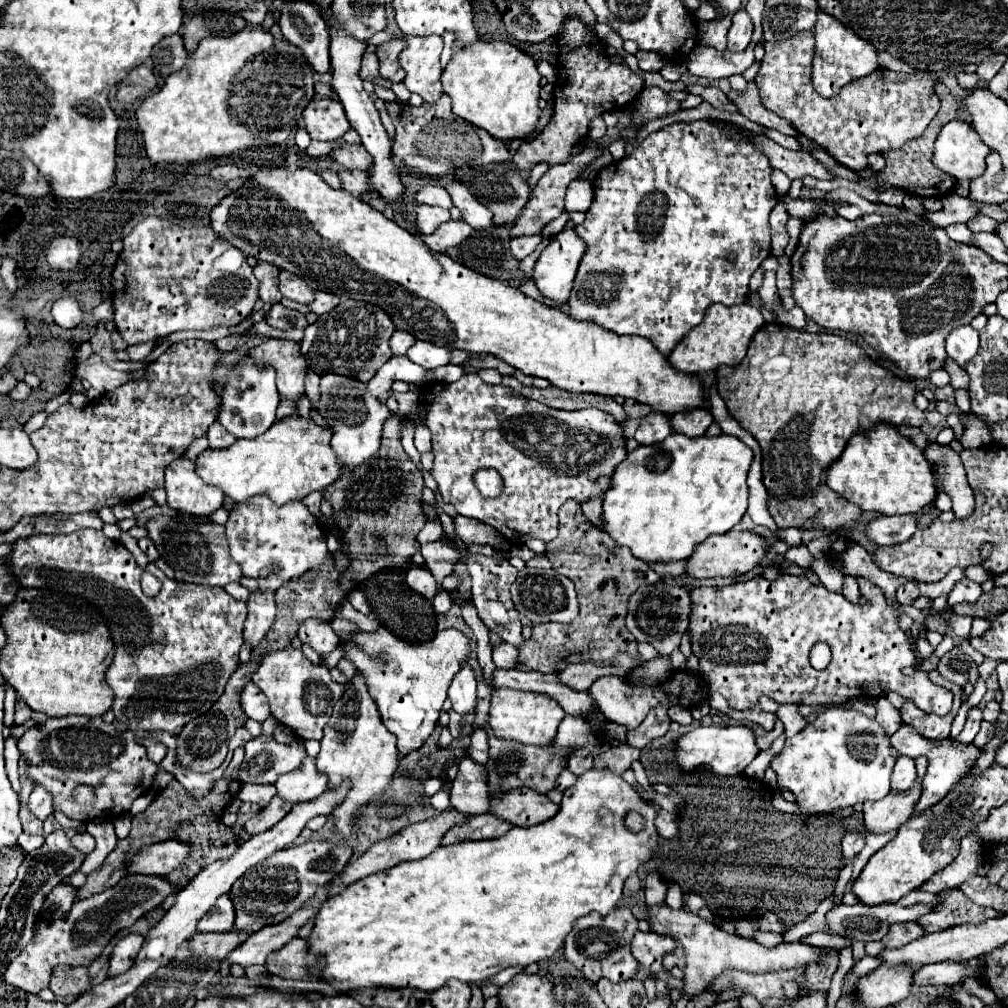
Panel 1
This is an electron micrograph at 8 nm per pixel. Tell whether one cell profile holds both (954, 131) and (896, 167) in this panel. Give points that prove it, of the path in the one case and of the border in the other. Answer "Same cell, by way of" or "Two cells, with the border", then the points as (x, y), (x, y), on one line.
Two cells, with the border (956, 119), (945, 124), (945, 127), (939, 132), (932, 157), (932, 163), (941, 172), (952, 176), (956, 183)

